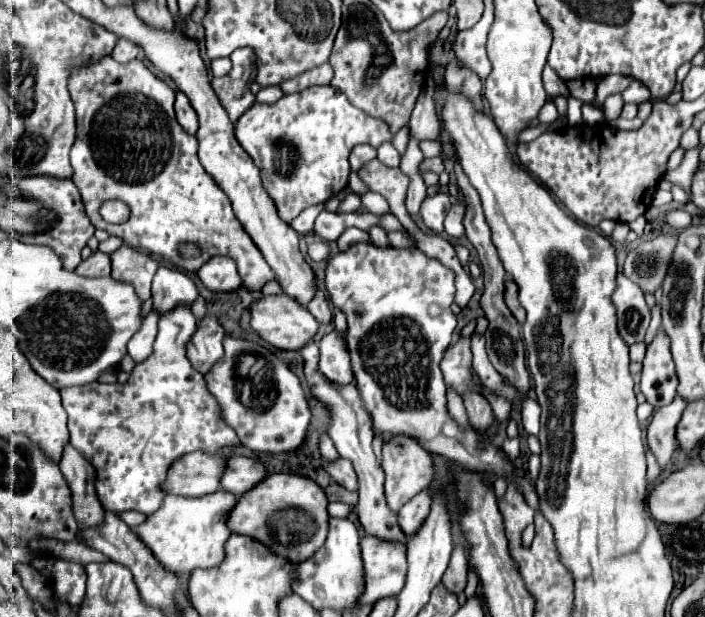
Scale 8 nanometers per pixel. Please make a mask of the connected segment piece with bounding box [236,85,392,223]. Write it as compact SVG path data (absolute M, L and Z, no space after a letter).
M314 85L300 93L284 95L280 101L268 103L254 103L238 121L236 121L236 139L244 147L244 151L256 161L262 171L262 185L274 199L278 207L278 215L290 223L294 217L300 215L302 209L326 203L330 197L338 195L348 183L348 155L354 145L370 143L378 147L384 141L392 141L388 125L382 119L374 119L366 115L362 109L356 109L344 93L332 89L332 85Z

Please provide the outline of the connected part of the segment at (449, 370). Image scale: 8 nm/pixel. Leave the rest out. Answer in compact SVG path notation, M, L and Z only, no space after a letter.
M458 339L454 345L446 349L446 355L440 363L446 385L452 385L458 393L464 393L468 387L476 389L470 379L470 367L472 367L470 339Z

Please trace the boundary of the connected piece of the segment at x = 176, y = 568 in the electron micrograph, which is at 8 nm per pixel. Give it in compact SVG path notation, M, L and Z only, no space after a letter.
M228 491L210 493L204 497L180 497L166 495L162 507L148 515L148 519L134 529L134 533L148 545L154 557L170 571L178 573L182 581L190 577L194 569L210 569L224 561L226 541L232 535L228 529L228 513L236 507L238 495Z

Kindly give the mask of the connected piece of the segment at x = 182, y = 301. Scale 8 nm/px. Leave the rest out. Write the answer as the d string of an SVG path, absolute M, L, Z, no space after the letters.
M160 267L152 283L152 309L160 315L166 309L176 309L176 305L192 307L198 299L198 289L190 277L178 269Z

